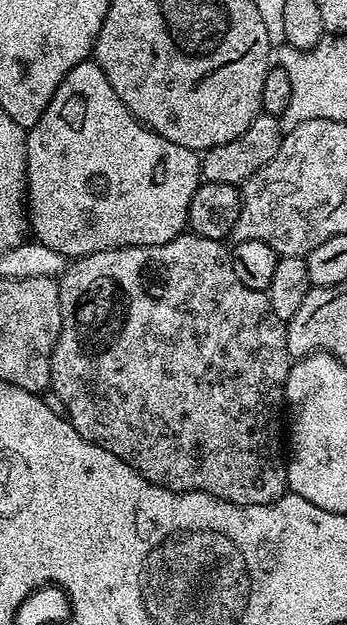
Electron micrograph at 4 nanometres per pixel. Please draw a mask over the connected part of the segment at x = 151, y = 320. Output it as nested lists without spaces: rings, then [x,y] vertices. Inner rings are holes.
[[[193,232],[177,234],[168,244],[129,246],[126,250],[105,250],[71,261],[57,279],[60,292],[60,336],[52,352],[50,385],[62,401],[61,409],[84,440],[120,456],[144,480],[176,492],[204,492],[241,506],[272,504],[288,492],[284,457],[284,403],[286,381],[292,365],[288,352],[286,323],[272,312],[264,290],[248,288],[232,268],[231,247],[225,241],[208,240]]]

